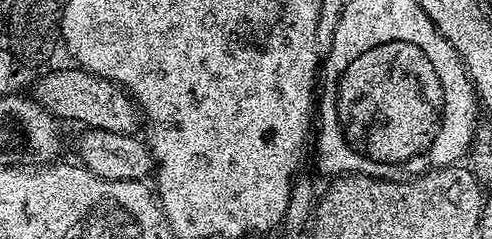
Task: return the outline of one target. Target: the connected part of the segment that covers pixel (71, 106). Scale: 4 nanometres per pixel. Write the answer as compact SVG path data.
M80 68L53 70L32 83L31 94L54 118L69 122L82 122L82 127L91 130L106 130L120 134L136 135L143 126L141 108L130 94L111 80L100 78Z

